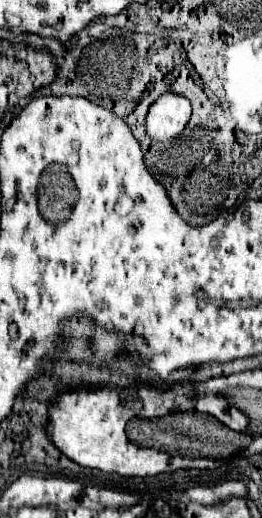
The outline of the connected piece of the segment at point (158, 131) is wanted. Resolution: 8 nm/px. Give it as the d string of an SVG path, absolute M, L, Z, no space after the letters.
M164 93L148 111L148 135L154 141L168 141L176 137L190 121L190 113L190 101L186 97Z

